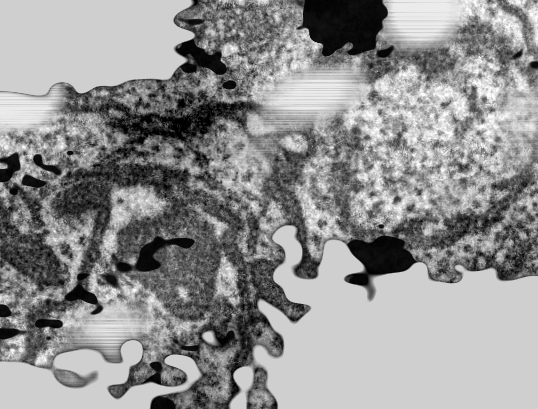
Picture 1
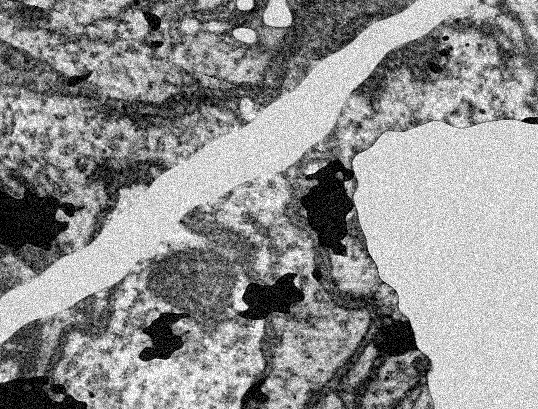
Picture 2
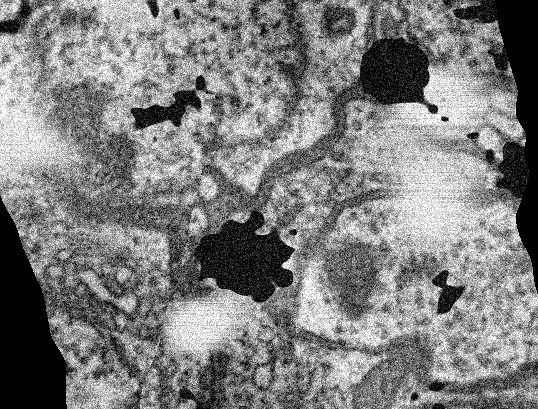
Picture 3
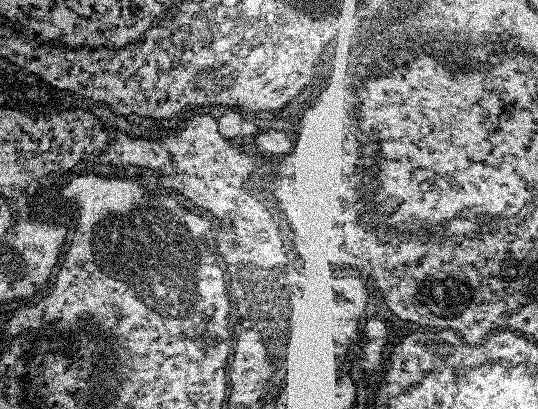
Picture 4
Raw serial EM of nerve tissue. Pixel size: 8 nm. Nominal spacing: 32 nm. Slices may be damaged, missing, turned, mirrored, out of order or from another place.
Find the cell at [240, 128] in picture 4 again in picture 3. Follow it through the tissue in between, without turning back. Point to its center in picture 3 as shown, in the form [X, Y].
[197, 221]

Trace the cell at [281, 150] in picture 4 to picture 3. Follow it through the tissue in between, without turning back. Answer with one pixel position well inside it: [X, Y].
[207, 184]

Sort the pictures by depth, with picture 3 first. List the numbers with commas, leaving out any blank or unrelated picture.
3, 2, 1, 4

